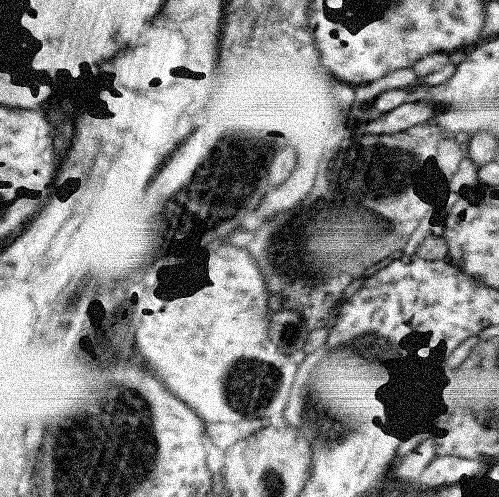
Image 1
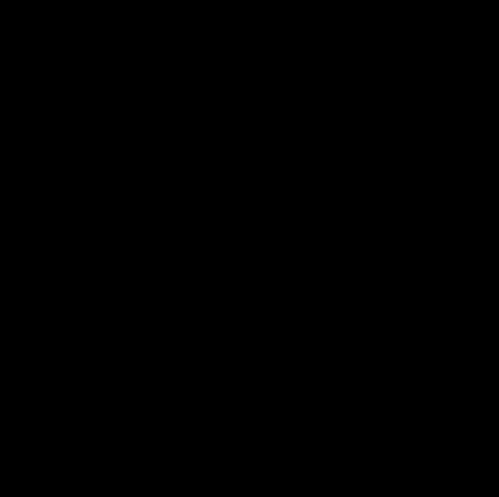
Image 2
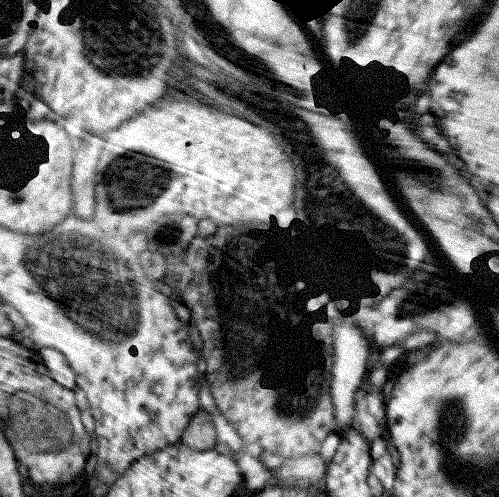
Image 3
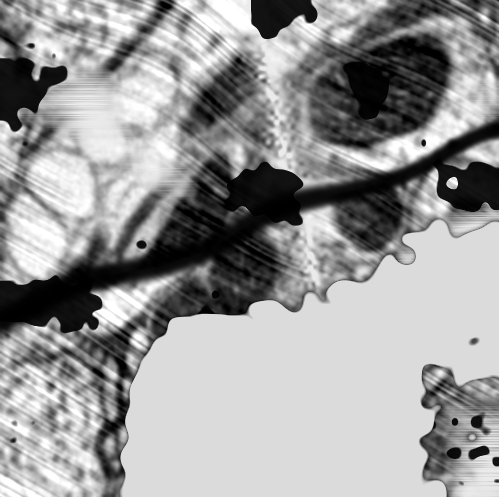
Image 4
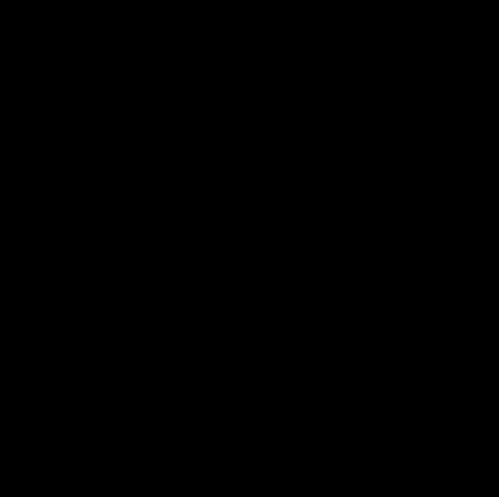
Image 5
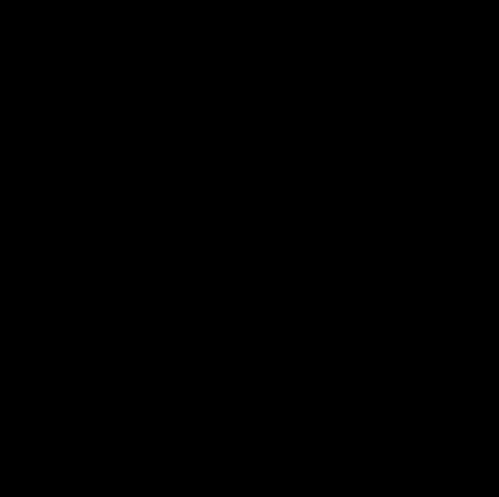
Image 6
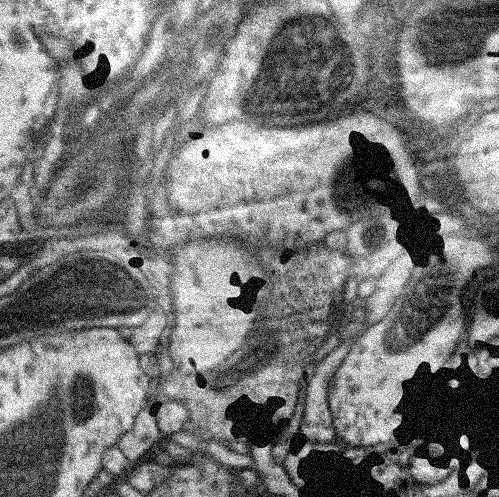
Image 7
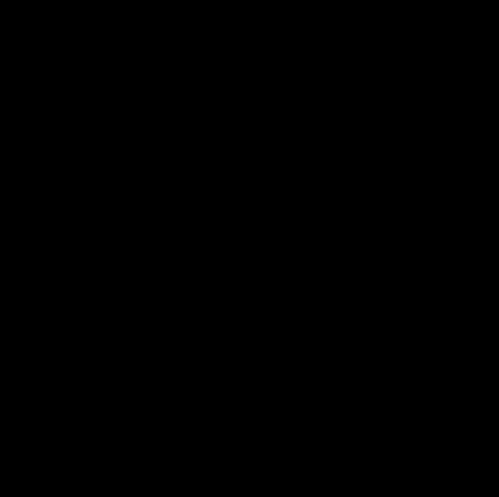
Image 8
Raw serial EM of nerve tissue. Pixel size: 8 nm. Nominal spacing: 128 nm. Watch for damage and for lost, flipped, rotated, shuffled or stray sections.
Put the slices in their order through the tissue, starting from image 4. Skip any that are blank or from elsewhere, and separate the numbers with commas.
4, 1, 3, 7

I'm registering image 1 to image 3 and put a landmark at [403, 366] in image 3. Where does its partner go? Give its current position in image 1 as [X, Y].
[336, 87]

